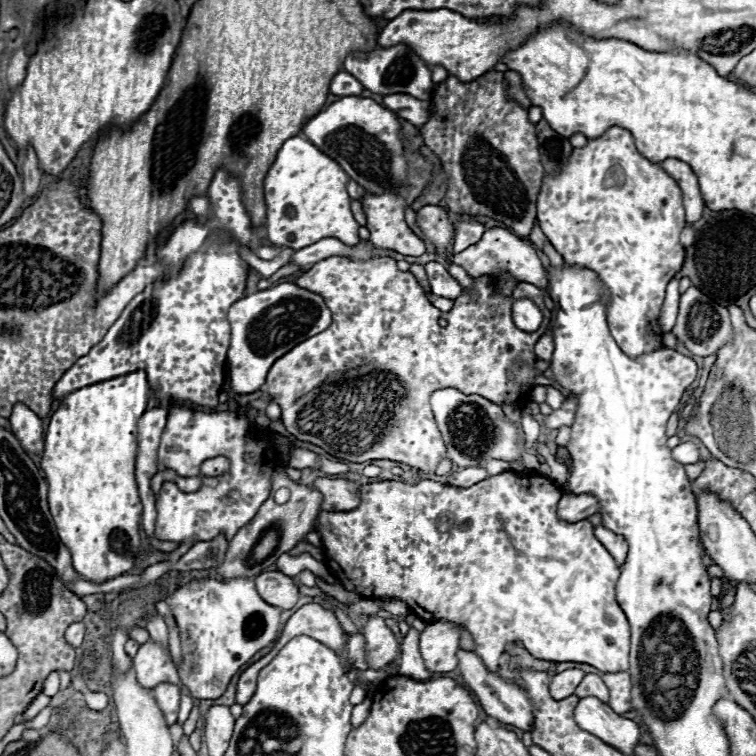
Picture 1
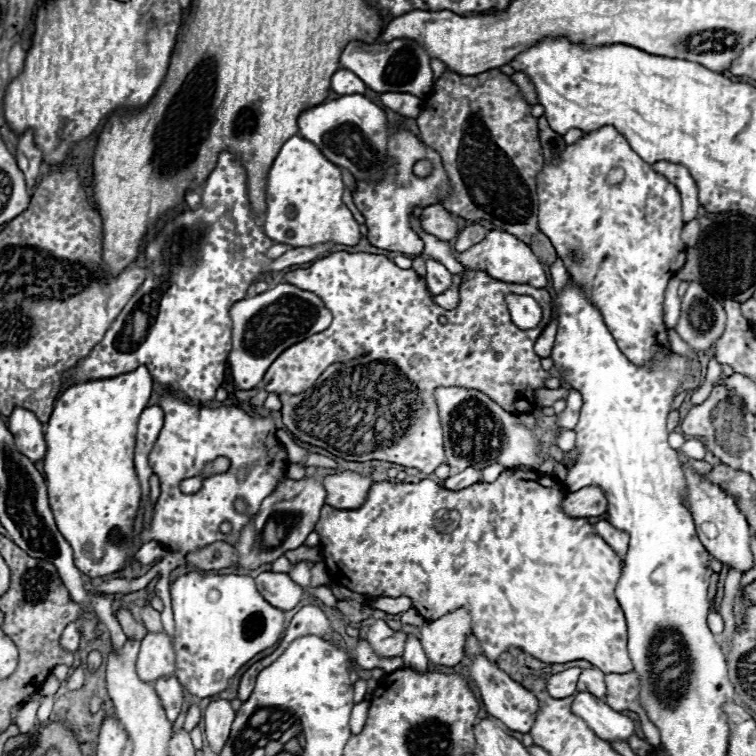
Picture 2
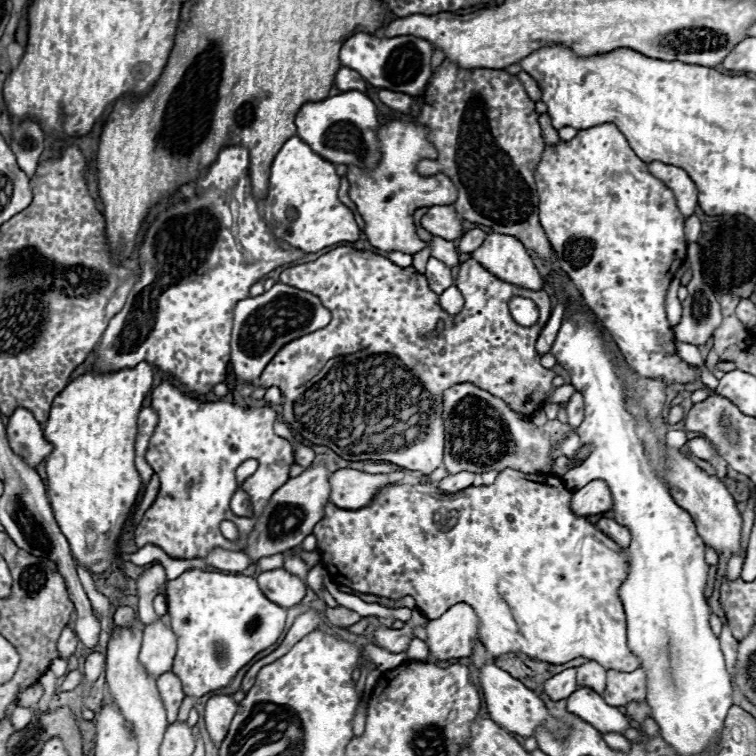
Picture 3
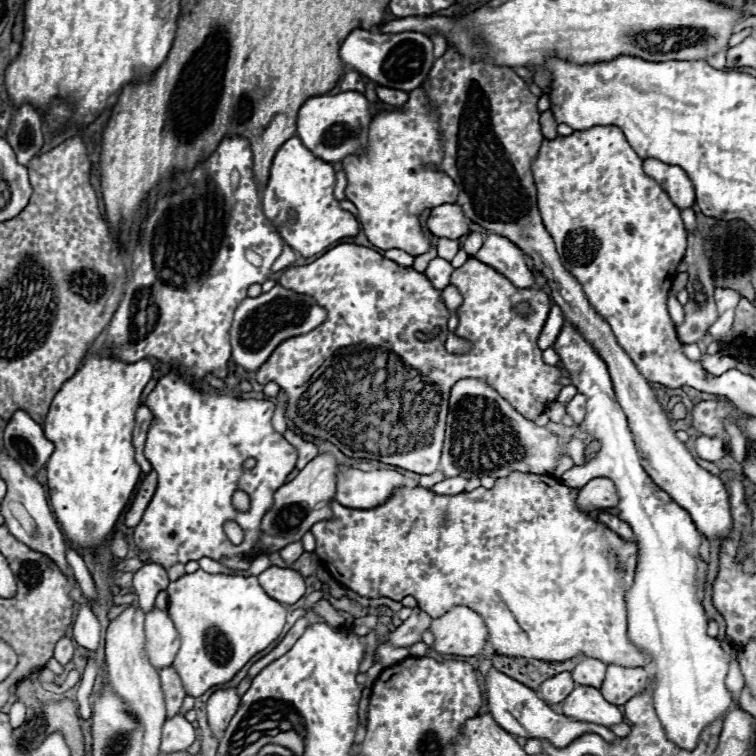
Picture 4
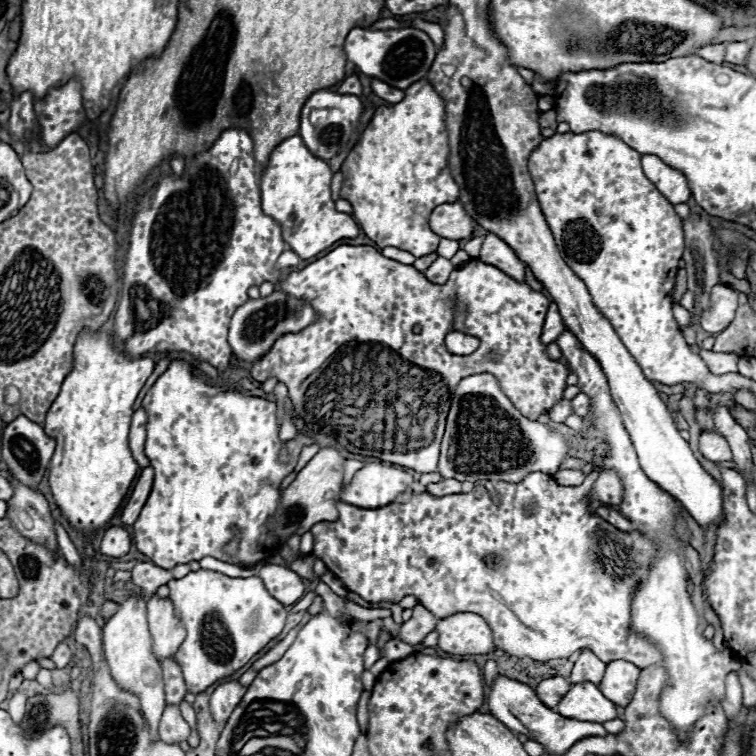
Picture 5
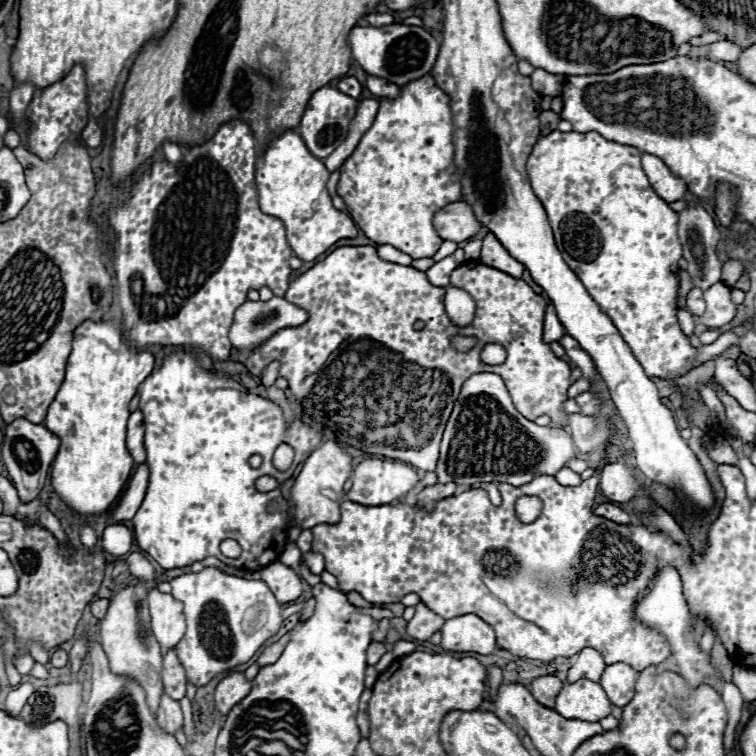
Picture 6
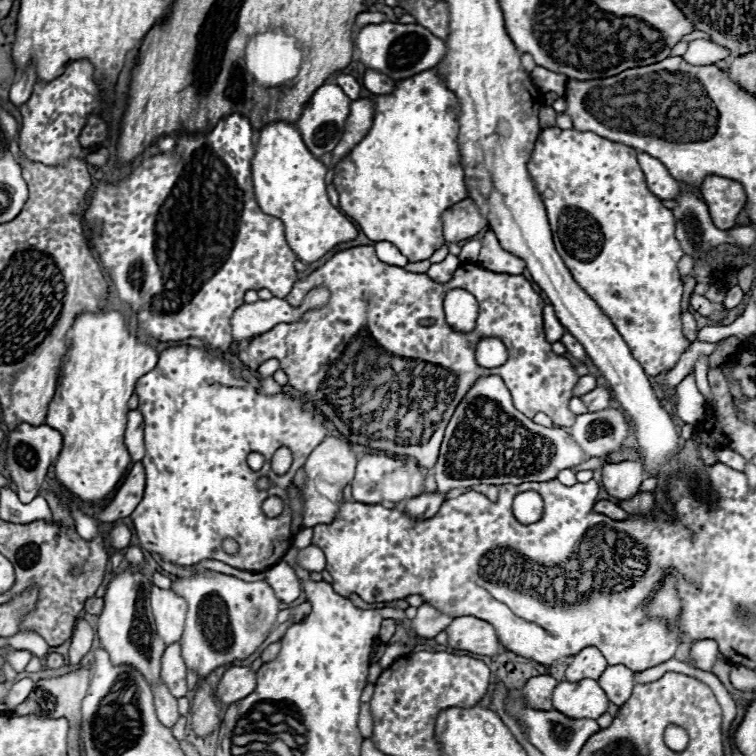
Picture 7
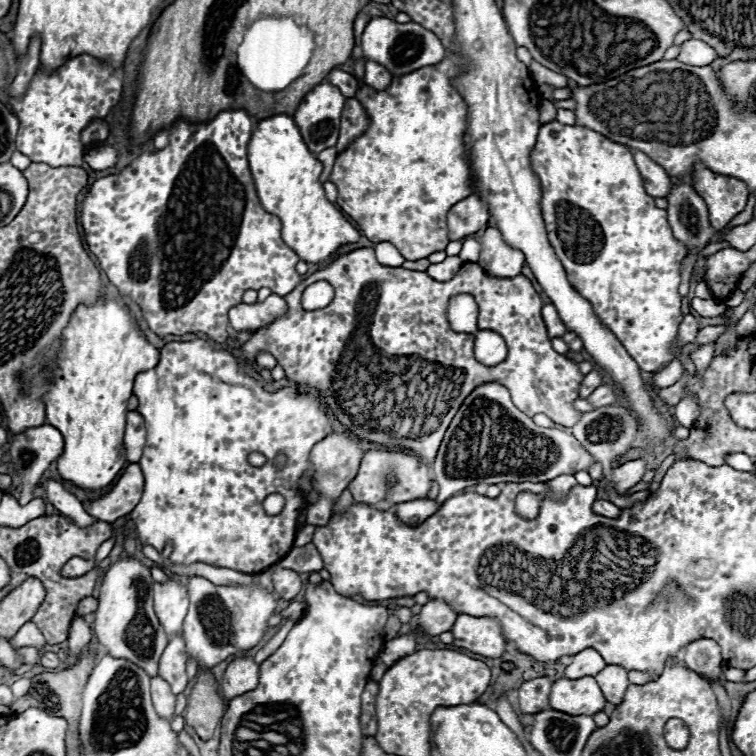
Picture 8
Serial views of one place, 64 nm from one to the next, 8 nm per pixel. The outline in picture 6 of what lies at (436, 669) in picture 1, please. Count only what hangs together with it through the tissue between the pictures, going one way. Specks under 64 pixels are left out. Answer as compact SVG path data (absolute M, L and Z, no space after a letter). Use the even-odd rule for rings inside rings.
M476 614L454 616L440 628L444 650L452 652L478 652L492 654L496 650L494 630Z

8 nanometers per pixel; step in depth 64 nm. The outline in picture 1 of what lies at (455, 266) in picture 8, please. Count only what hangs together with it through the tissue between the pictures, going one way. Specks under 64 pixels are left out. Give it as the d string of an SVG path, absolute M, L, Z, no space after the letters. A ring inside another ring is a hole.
M438 262L426 264L426 274L428 274L428 282L434 296L456 300L462 294L462 286L448 274L448 270L442 264Z

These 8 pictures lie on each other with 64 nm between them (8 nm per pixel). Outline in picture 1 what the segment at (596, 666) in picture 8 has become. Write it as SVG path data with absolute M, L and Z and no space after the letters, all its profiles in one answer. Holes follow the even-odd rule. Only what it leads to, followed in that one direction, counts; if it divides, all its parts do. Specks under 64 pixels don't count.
M586 674L574 694L578 698L580 696L596 696L598 700L604 700L604 704L608 702L608 688L606 688L606 684L602 682L602 678L598 674Z

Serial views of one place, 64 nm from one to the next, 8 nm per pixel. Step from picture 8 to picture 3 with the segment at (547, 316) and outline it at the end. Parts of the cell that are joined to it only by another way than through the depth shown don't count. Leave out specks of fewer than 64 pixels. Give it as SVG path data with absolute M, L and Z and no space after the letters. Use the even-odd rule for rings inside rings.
M556 304L554 310L552 310L552 314L550 314L548 324L544 326L544 330L540 332L538 342L536 342L536 350L538 350L540 354L550 352L550 348L552 348L552 344L554 344L554 340L556 340L556 334L558 334L558 330L560 330L560 324L562 324L562 314L564 314L564 306L562 306L562 304Z

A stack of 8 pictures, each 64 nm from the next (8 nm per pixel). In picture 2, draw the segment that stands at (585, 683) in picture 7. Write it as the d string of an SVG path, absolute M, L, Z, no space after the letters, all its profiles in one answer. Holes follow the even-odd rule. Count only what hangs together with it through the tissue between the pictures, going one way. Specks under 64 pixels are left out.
M588 692L576 694L572 702L572 712L578 718L582 718L588 724L588 728L596 732L596 736L600 736L606 742L612 740L626 742L634 734L634 722L628 716L612 710L608 704L604 704L602 700Z

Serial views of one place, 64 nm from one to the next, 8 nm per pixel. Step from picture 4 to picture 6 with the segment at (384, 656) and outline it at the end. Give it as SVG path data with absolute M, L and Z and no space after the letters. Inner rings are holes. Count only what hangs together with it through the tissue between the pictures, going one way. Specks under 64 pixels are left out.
M398 640L392 644L392 654L394 656L408 656L408 652L414 652L416 644L414 642L406 642L406 640Z

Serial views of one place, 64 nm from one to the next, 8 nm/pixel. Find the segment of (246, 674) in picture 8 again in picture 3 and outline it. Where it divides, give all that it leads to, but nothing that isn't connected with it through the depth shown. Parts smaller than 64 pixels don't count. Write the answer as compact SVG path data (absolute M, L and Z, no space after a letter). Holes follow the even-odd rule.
M212 696L208 700L204 720L206 720L206 730L216 746L220 746L224 736L228 734L228 724L232 722L236 708L238 706L232 696Z

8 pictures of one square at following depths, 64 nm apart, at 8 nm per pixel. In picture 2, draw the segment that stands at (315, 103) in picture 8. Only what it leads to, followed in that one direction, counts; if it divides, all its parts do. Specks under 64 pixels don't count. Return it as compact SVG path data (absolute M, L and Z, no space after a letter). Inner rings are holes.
M348 94L340 96L338 100L314 106L298 118L298 126L306 140L318 146L318 150L328 160L350 170L356 180L378 182L394 164L394 160L388 156L388 140L392 134L388 116L380 106L362 94Z

